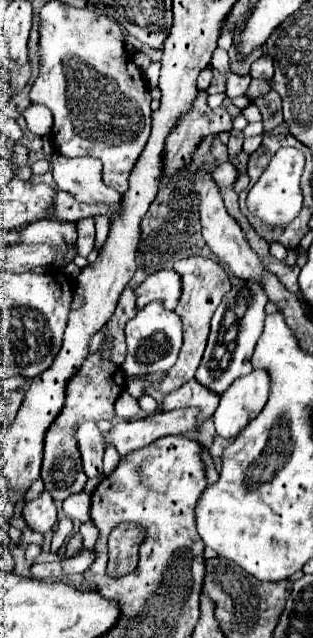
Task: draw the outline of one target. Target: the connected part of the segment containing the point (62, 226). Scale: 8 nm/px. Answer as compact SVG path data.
M39 220L22 228L18 236L20 244L66 244L66 240L76 240L76 224L64 220Z

